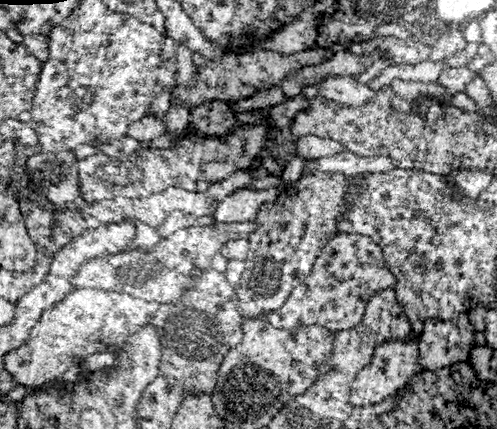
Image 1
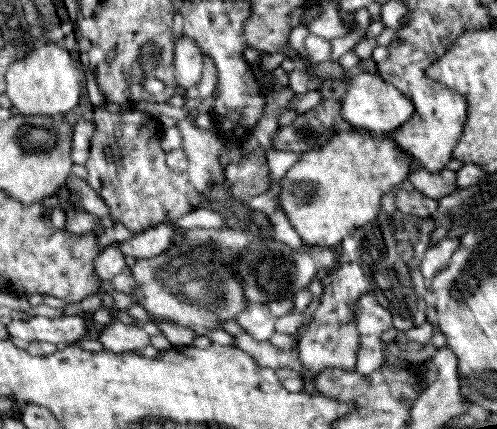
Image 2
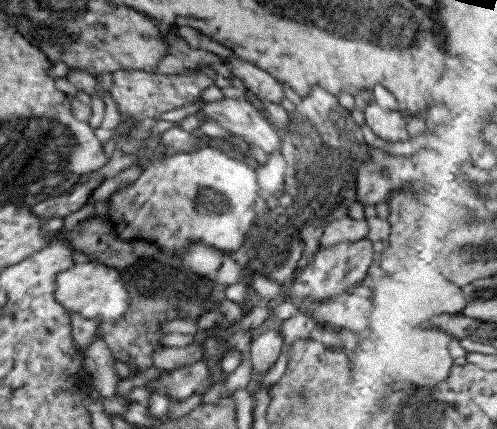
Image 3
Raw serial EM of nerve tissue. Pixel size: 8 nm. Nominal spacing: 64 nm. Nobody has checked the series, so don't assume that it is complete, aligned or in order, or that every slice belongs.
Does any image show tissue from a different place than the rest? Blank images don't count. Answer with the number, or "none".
1

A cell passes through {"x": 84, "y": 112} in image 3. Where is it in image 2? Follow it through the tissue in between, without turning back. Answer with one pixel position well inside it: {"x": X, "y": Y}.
{"x": 436, "y": 258}

